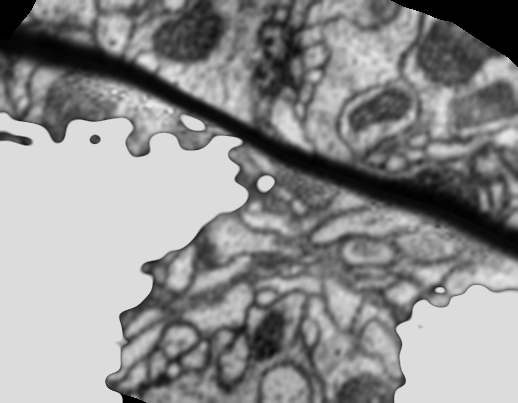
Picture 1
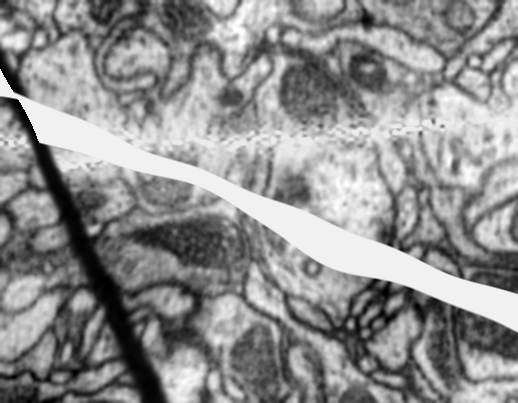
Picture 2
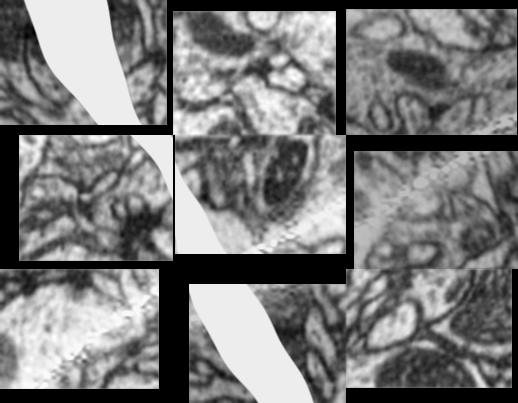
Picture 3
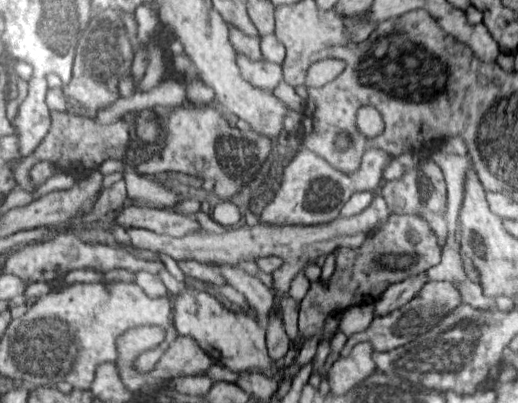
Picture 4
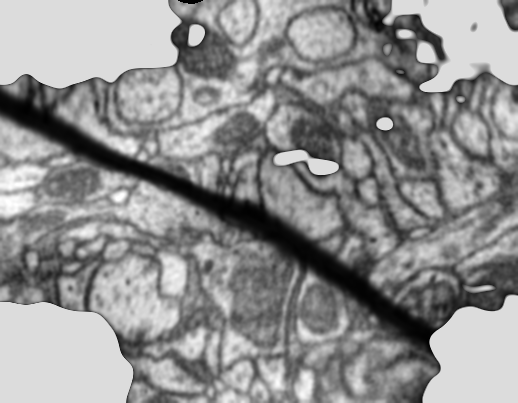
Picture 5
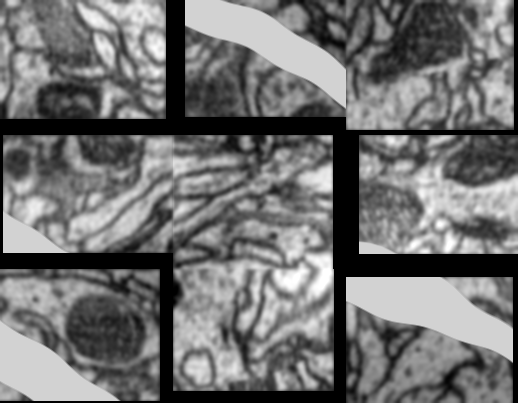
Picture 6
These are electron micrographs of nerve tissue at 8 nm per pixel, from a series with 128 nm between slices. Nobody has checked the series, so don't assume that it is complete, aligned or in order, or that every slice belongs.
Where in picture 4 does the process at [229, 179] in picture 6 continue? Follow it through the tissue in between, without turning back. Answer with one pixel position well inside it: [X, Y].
[158, 221]

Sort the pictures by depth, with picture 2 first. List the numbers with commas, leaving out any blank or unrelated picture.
2, 5, 3, 4, 6, 1

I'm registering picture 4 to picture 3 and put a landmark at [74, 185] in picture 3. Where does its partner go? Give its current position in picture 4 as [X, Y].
[64, 179]

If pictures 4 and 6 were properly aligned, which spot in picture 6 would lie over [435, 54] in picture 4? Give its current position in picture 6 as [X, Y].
[473, 145]

